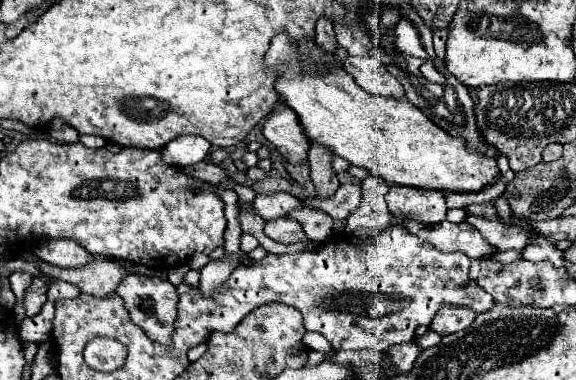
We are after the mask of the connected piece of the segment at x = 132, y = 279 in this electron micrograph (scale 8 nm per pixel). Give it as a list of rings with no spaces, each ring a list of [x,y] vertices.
[[[126,275],[122,277],[116,293],[122,297],[122,301],[126,303],[128,315],[130,319],[140,325],[142,331],[146,331],[146,335],[152,341],[158,341],[160,345],[170,347],[170,339],[174,333],[174,323],[178,319],[178,293],[176,287],[160,277],[148,277],[148,275]]]

